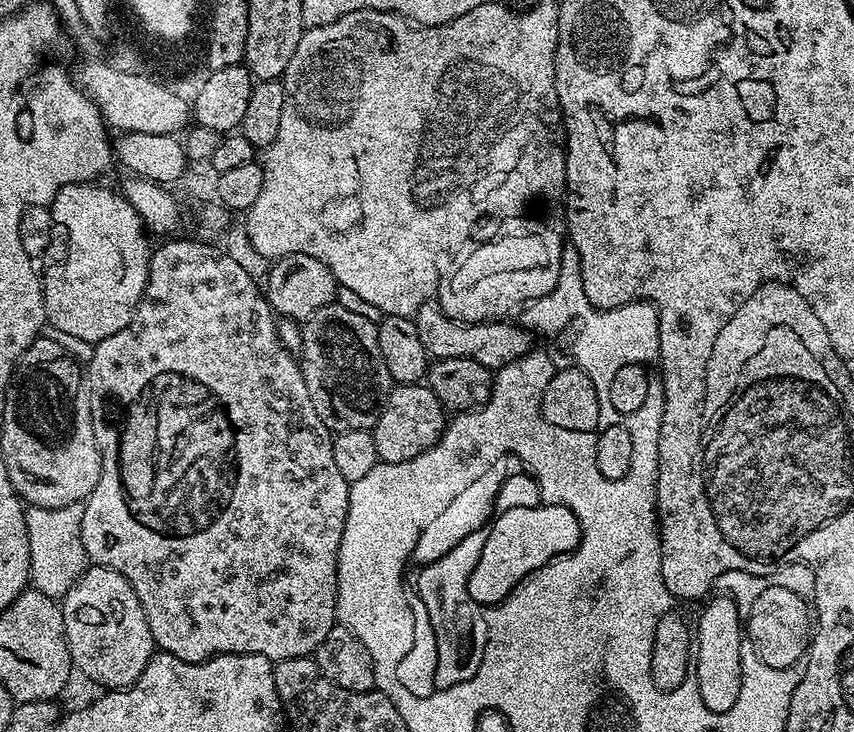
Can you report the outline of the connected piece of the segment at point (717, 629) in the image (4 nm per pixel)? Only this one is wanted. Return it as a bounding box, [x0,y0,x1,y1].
[692,594,742,714]

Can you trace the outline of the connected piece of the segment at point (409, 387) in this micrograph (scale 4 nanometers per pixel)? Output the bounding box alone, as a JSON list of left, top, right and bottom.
[370,383,446,464]

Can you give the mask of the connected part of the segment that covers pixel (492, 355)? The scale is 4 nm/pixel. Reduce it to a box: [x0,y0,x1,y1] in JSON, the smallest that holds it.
[414,302,534,370]

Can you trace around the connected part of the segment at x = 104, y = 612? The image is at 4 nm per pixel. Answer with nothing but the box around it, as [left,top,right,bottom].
[62,566,154,690]

